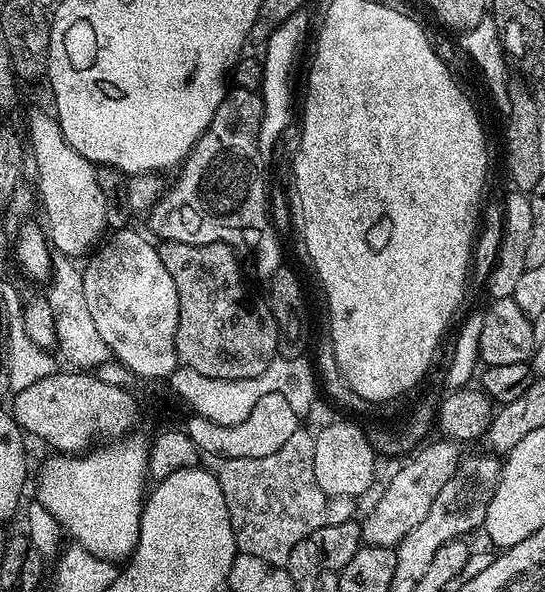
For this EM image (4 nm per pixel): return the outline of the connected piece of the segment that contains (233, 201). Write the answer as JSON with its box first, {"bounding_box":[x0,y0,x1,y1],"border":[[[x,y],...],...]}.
{"bounding_box":[147,88,283,279],"border":[[[230,88],[215,111],[211,128],[199,138],[189,152],[179,172],[177,182],[170,184],[149,213],[147,224],[161,241],[178,241],[188,245],[206,245],[221,241],[238,251],[249,252],[249,265],[268,279],[283,267],[281,241],[270,216],[271,186],[265,182],[266,162],[260,155],[260,121],[263,119],[264,99],[256,89]]]}

